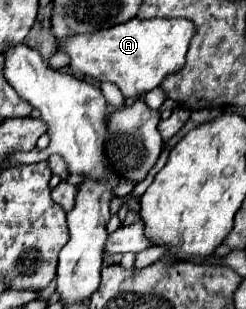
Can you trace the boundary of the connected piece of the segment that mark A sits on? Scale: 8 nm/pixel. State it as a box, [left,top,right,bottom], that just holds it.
[57,18,193,98]

